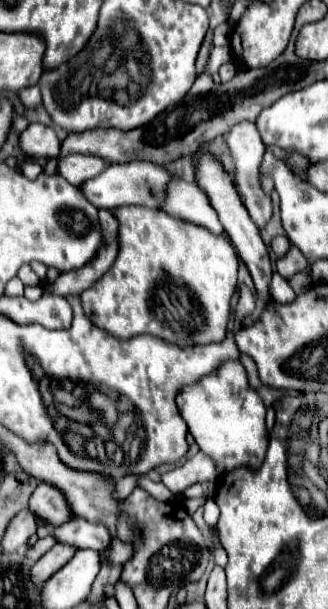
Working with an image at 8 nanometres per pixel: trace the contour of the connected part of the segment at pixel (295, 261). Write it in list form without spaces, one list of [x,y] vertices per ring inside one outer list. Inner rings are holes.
[[[291,247],[291,251],[289,251],[283,259],[277,261],[277,273],[281,273],[283,279],[289,281],[293,275],[297,275],[297,273],[301,273],[301,271],[307,271],[307,273],[311,275],[311,265],[309,265],[309,261],[303,257],[301,251],[297,251],[295,247]]]

